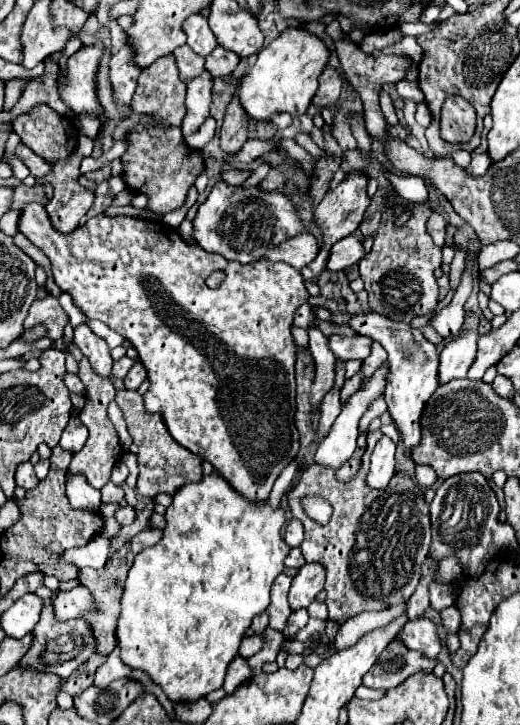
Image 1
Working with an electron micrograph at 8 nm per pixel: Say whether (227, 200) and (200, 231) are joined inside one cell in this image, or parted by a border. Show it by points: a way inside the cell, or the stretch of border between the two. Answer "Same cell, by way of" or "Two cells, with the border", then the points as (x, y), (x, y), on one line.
Same cell, by way of (209, 211)

